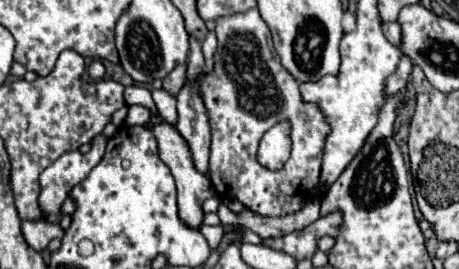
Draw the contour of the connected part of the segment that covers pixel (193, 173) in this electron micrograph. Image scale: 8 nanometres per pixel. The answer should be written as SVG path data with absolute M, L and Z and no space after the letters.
M162 123L162 125L156 125L152 127L156 139L158 139L158 153L160 153L160 159L170 167L174 179L176 179L176 189L178 189L178 215L180 219L184 221L184 225L192 227L192 229L200 229L202 223L204 223L204 213L202 213L202 203L208 199L208 197L214 197L216 191L212 189L212 183L206 175L198 173L194 163L192 163L192 153L186 145L186 141L182 139L182 135L168 123Z

